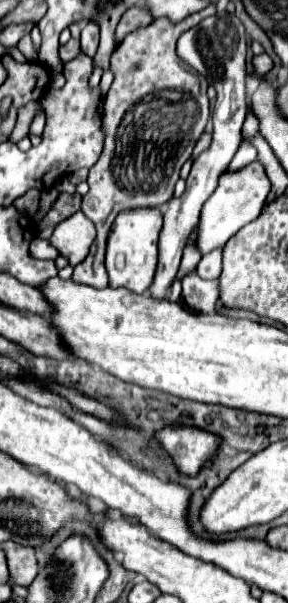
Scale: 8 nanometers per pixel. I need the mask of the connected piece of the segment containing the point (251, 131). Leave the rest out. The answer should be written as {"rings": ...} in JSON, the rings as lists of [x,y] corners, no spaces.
{"rings":[[[249,112],[249,114],[247,114],[247,120],[245,120],[245,124],[243,124],[243,136],[247,136],[247,140],[249,140],[249,138],[257,136],[257,130],[259,130],[259,122],[257,122],[257,118]]]}

